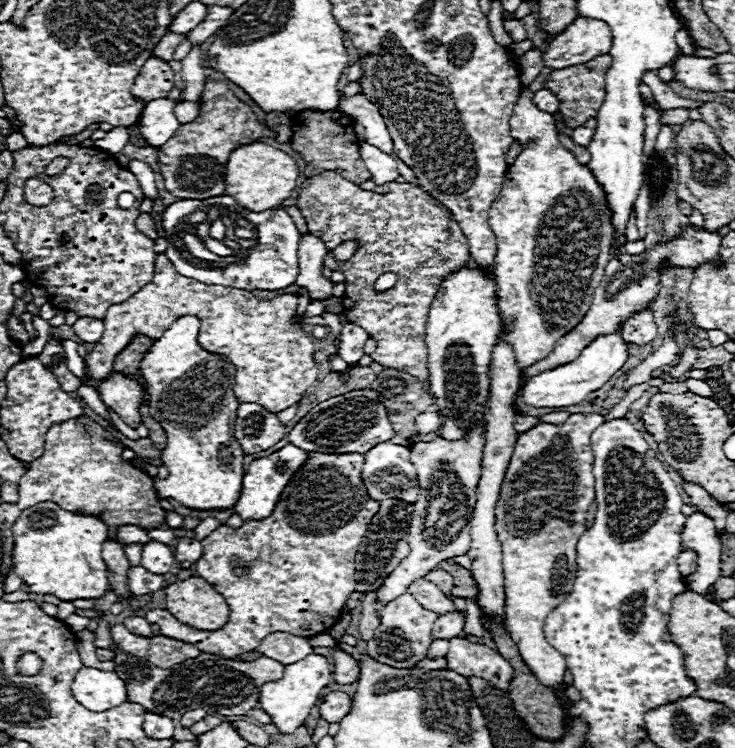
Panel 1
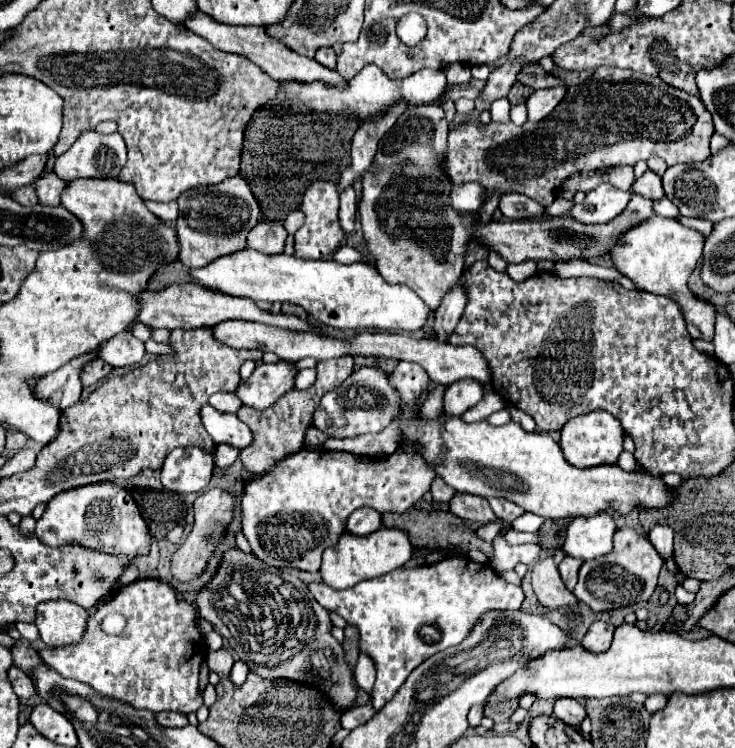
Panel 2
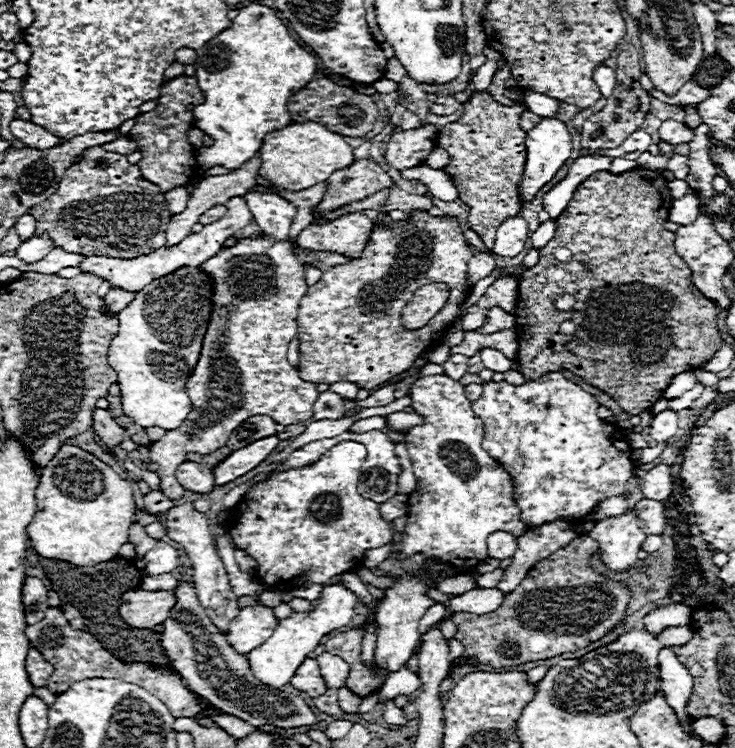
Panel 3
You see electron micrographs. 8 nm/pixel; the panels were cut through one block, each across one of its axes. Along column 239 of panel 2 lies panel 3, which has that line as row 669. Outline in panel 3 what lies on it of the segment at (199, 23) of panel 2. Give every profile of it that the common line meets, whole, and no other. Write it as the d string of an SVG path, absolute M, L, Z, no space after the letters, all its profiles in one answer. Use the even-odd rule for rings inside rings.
M30 646L26 656L26 672L30 676L32 686L40 688L40 686L46 686L46 680L52 676L54 668L44 660L44 656L40 656L40 652L34 646Z

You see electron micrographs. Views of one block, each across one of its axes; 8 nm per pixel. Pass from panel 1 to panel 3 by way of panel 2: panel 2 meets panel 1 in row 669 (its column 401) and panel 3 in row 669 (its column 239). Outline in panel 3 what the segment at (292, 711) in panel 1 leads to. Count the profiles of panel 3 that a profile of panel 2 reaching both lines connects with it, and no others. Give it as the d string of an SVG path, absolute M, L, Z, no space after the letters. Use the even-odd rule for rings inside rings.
M336 582L336 584L324 586L320 592L320 598L312 602L312 610L294 612L290 618L278 620L278 626L274 628L272 636L264 644L260 644L252 652L248 652L248 660L250 660L250 668L252 668L254 676L262 684L268 684L272 688L282 688L284 684L288 684L290 678L294 676L294 672L298 670L298 666L318 646L322 636L326 636L328 632L332 632L336 628L348 626L348 622L352 620L356 602L358 602L356 594L352 590L348 590L344 584Z

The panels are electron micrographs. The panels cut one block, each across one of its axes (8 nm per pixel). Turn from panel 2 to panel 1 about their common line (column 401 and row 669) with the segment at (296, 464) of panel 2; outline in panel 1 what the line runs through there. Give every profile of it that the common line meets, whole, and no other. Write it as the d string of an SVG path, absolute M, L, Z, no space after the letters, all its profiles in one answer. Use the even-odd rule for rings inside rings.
M466 638L450 640L450 650L446 654L446 660L448 668L452 668L454 672L460 672L462 676L484 678L500 690L508 690L514 678L512 666L496 650L484 644L474 644Z

